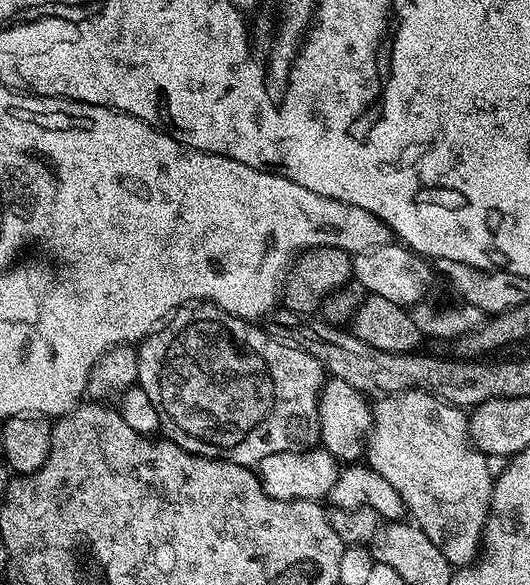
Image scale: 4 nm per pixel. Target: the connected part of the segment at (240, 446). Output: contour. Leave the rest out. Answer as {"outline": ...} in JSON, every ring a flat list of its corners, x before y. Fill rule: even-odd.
{"outline":[[192,301,173,311,167,322,139,344,138,358,138,386,153,402,163,438,192,455,252,469,274,453,306,451,320,443,318,405,320,388,326,382,320,362,301,347,267,335,260,325,234,317,215,303]]}

